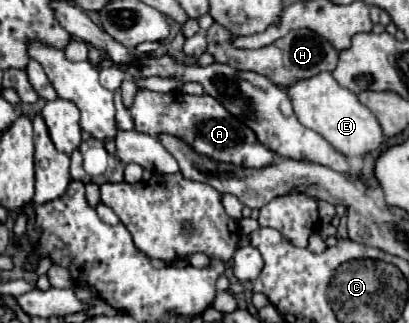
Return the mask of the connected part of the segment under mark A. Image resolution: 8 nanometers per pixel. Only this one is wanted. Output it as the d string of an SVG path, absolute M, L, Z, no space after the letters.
M139 90L135 96L133 106L129 108L135 130L145 132L149 136L157 136L161 132L173 134L189 142L199 154L205 154L219 162L233 162L243 164L251 168L263 168L273 162L275 154L261 146L255 138L255 134L241 124L237 118L233 118L213 96L191 96L183 92L171 92L171 94L159 94L151 90Z

